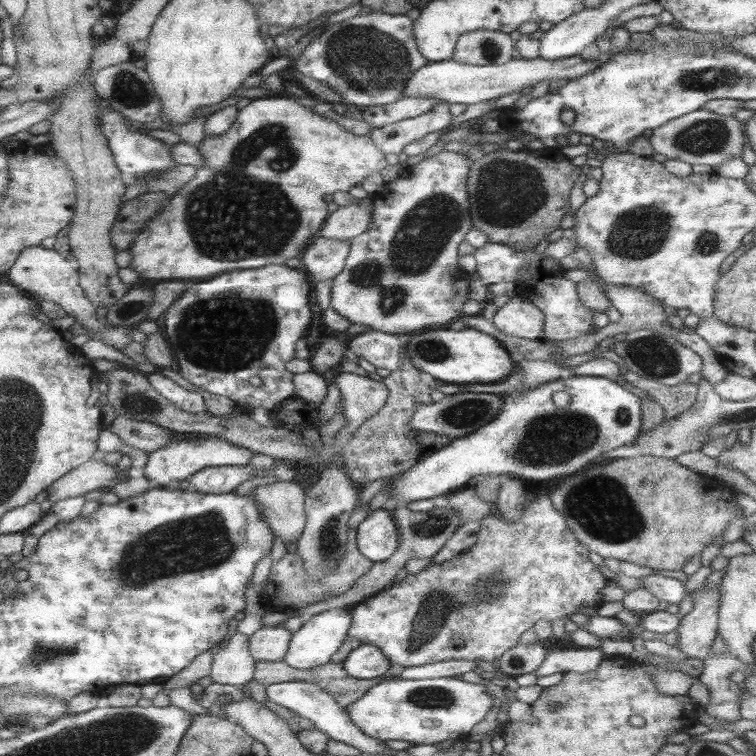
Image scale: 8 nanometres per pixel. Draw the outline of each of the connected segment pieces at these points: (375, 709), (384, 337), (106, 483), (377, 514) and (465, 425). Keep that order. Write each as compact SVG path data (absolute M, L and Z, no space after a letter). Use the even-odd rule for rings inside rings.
M454 677L423 680L385 679L370 686L357 700L346 706L351 722L365 736L385 740L405 740L416 744L433 744L455 740L477 726L489 712L493 696L487 694L485 683L469 683Z
M367 330L351 338L347 348L375 368L391 372L399 364L403 339L399 335Z
M92 458L83 462L83 465L71 469L45 488L46 499L54 503L65 497L82 496L90 490L108 488L120 479L115 465L109 466L99 459Z
M373 510L356 527L355 538L357 550L372 563L389 558L398 543L398 531L390 512Z
M453 394L446 396L439 402L429 405L418 405L413 415L409 418L407 426L413 430L443 435L452 439L468 436L471 432L487 425L495 419L501 409L501 398L497 394Z

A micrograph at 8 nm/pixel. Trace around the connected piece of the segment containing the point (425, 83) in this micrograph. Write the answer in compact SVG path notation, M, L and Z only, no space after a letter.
M573 56L554 61L541 58L509 59L503 64L487 66L463 64L451 59L428 62L409 77L404 88L403 97L422 96L438 98L444 100L447 104L475 104L476 102L491 100L491 98L499 98L518 90L527 91L530 87L540 82L546 82L549 86L551 86L551 82L563 86L572 78L579 78L579 76L589 74L600 65L601 61L603 60L589 61L583 60L579 56Z

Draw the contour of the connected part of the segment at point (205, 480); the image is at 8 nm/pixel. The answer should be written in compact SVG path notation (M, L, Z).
M211 466L188 476L187 482L193 491L203 494L225 494L242 482L254 477L254 469L244 466Z

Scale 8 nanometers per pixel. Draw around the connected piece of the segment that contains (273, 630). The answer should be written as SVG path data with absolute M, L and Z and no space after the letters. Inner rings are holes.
M282 624L259 628L247 639L251 658L254 662L281 661L291 635Z

